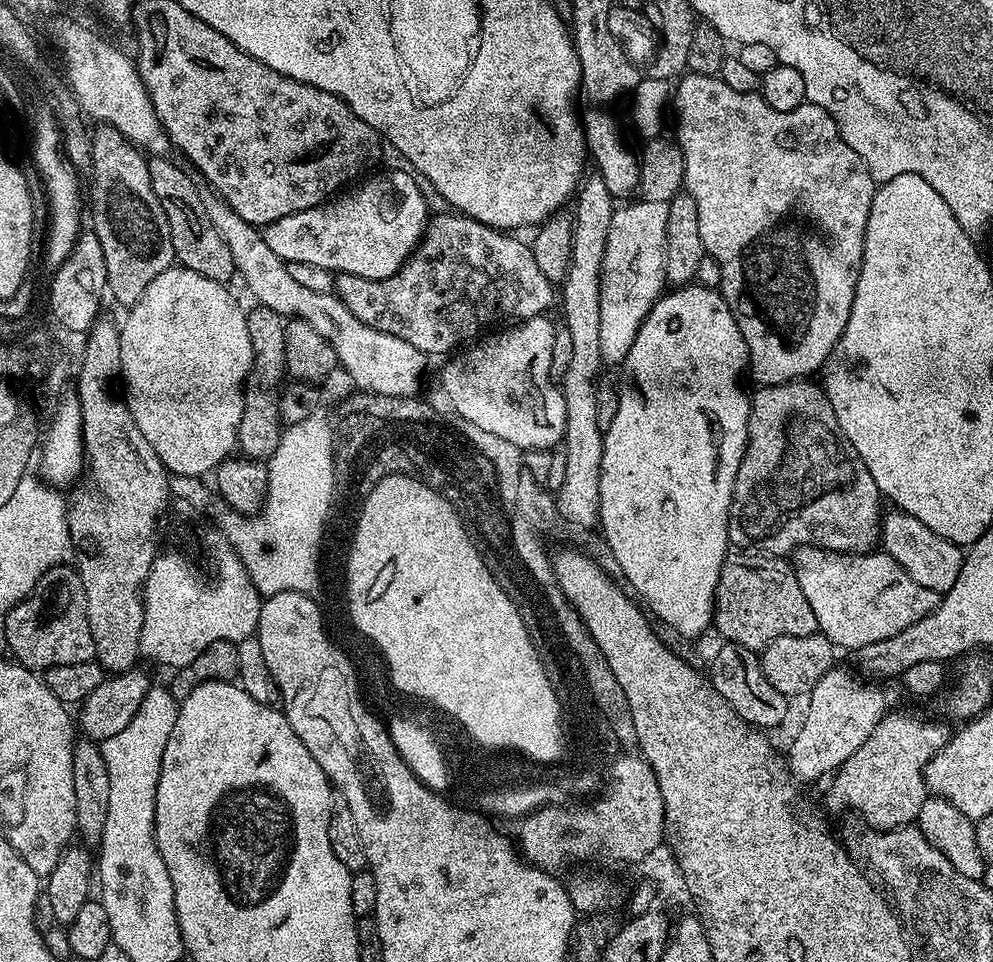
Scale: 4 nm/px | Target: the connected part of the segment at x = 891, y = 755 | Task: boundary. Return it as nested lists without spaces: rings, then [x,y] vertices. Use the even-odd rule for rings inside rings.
[[[889,711],[878,726],[874,726],[874,734],[870,734],[870,738],[866,738],[866,742],[862,742],[850,758],[846,758],[841,768],[836,769],[831,777],[832,785],[828,788],[829,806],[836,812],[843,808],[857,812],[870,828],[903,828],[905,824],[915,822],[922,810],[922,802],[926,802],[930,795],[924,781],[924,771],[934,754],[938,754],[938,750],[948,743],[949,735],[949,729],[944,729],[936,720],[923,720],[912,712]]]

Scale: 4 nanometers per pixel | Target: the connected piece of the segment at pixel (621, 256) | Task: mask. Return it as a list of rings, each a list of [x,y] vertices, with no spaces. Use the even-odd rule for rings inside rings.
[[[637,199],[636,204],[617,207],[610,218],[606,234],[605,253],[602,254],[600,270],[600,305],[598,306],[598,346],[605,362],[623,361],[624,355],[634,346],[634,338],[642,322],[650,314],[666,288],[664,267],[666,266],[666,214],[668,206],[662,202]]]

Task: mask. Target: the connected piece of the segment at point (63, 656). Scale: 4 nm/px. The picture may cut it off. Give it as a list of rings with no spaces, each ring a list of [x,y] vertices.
[[[63,563],[46,570],[32,593],[8,611],[2,640],[8,643],[15,663],[33,670],[70,666],[93,659],[96,647],[86,614],[86,590],[75,567]]]

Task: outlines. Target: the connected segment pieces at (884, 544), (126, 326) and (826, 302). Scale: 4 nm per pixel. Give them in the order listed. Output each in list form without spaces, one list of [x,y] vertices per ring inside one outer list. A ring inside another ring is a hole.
[[[892,510],[892,513],[889,515],[887,513],[883,517],[880,544],[883,551],[894,558],[910,574],[914,582],[941,594],[948,592],[951,586],[954,586],[958,580],[958,574],[961,573],[961,566],[964,565],[965,555],[959,545],[935,534],[908,512]]]
[[[173,266],[162,270],[146,286],[142,298],[127,309],[125,316],[128,317],[119,325],[123,399],[138,430],[142,430],[142,438],[154,446],[154,454],[158,454],[164,467],[175,476],[207,477],[207,472],[208,475],[215,473],[218,465],[229,459],[237,447],[243,387],[252,368],[252,347],[245,309],[240,309],[239,302],[228,290],[202,274],[194,274],[194,270]]]
[[[697,72],[679,77],[674,88],[674,108],[676,104],[676,133],[674,139],[680,145],[684,159],[684,188],[694,198],[698,208],[698,234],[702,238],[705,253],[722,266],[722,282],[719,291],[742,330],[748,347],[748,368],[757,385],[784,384],[787,380],[811,377],[811,372],[819,373],[834,350],[846,322],[850,318],[850,306],[854,306],[854,290],[858,286],[858,274],[864,261],[864,239],[866,222],[870,218],[870,206],[876,197],[877,181],[873,180],[866,162],[842,138],[834,118],[822,106],[804,103],[794,110],[774,110],[760,95],[759,91],[743,92],[733,90],[722,82],[719,76],[703,76]]]

